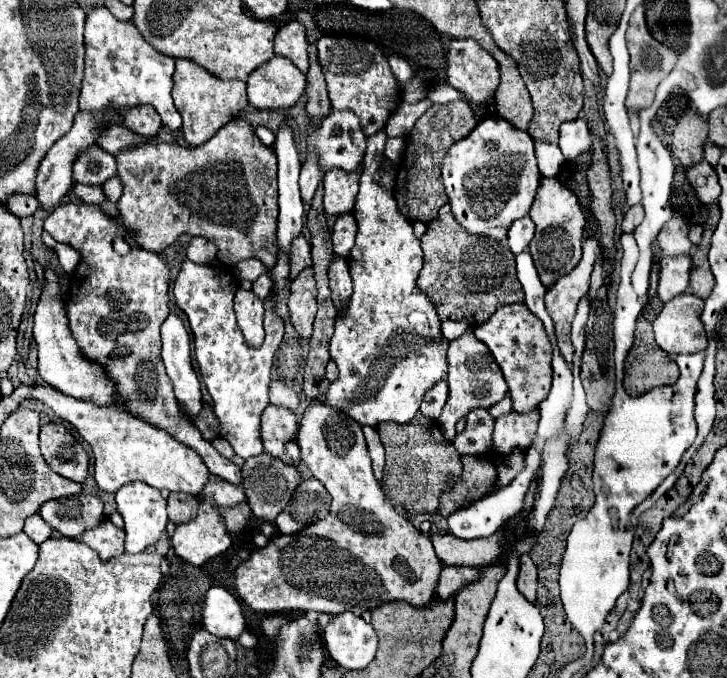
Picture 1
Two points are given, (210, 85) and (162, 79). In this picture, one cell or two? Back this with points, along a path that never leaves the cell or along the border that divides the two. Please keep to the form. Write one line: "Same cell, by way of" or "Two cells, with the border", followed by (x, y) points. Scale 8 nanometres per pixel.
Two cells, with the border (174, 59), (174, 86), (172, 89), (172, 97), (174, 100), (175, 108), (177, 109), (177, 112), (179, 112), (182, 118), (182, 126), (180, 132)

